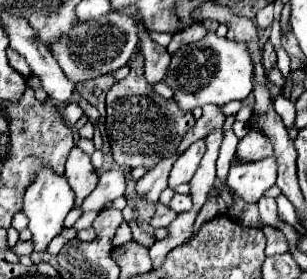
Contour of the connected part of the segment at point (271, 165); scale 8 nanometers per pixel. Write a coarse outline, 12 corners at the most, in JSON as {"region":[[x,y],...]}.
{"region":[[233,157],[227,185],[257,203],[275,185],[275,157]]}

